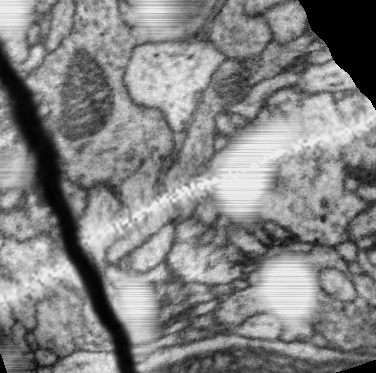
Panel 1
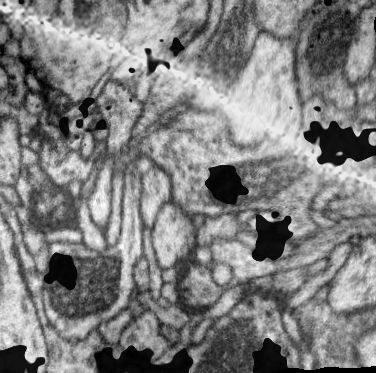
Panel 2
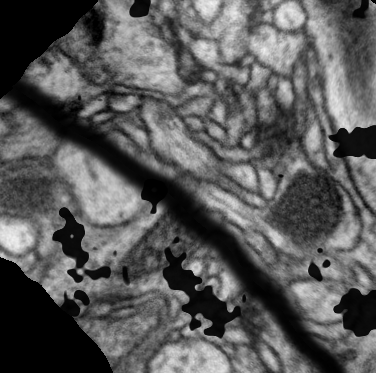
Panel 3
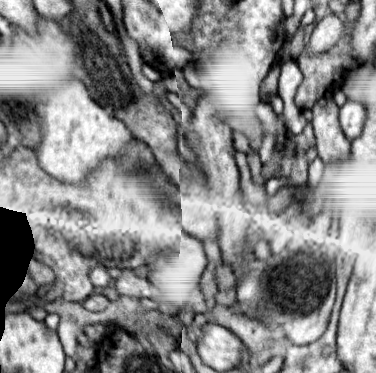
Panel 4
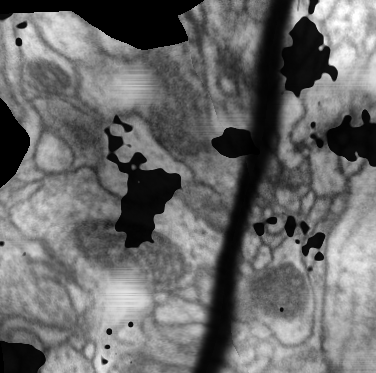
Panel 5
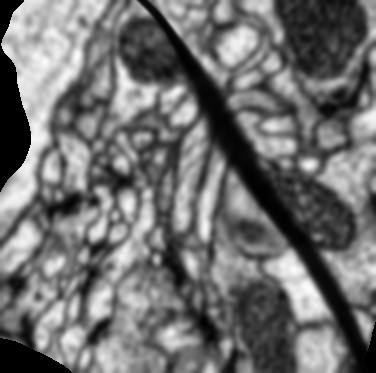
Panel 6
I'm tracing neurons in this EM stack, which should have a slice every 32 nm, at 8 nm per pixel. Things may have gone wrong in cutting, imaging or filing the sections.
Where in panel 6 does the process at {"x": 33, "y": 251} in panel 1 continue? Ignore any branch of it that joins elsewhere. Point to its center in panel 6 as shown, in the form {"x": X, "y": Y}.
{"x": 237, "y": 45}

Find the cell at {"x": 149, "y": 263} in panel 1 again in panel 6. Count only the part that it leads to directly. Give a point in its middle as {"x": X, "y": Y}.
{"x": 183, "y": 114}

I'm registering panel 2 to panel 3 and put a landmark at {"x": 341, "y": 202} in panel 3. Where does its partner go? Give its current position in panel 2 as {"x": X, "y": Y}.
{"x": 52, "y": 305}

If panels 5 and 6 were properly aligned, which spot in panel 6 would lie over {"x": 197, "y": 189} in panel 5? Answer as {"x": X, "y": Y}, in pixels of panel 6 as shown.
{"x": 260, "y": 248}

